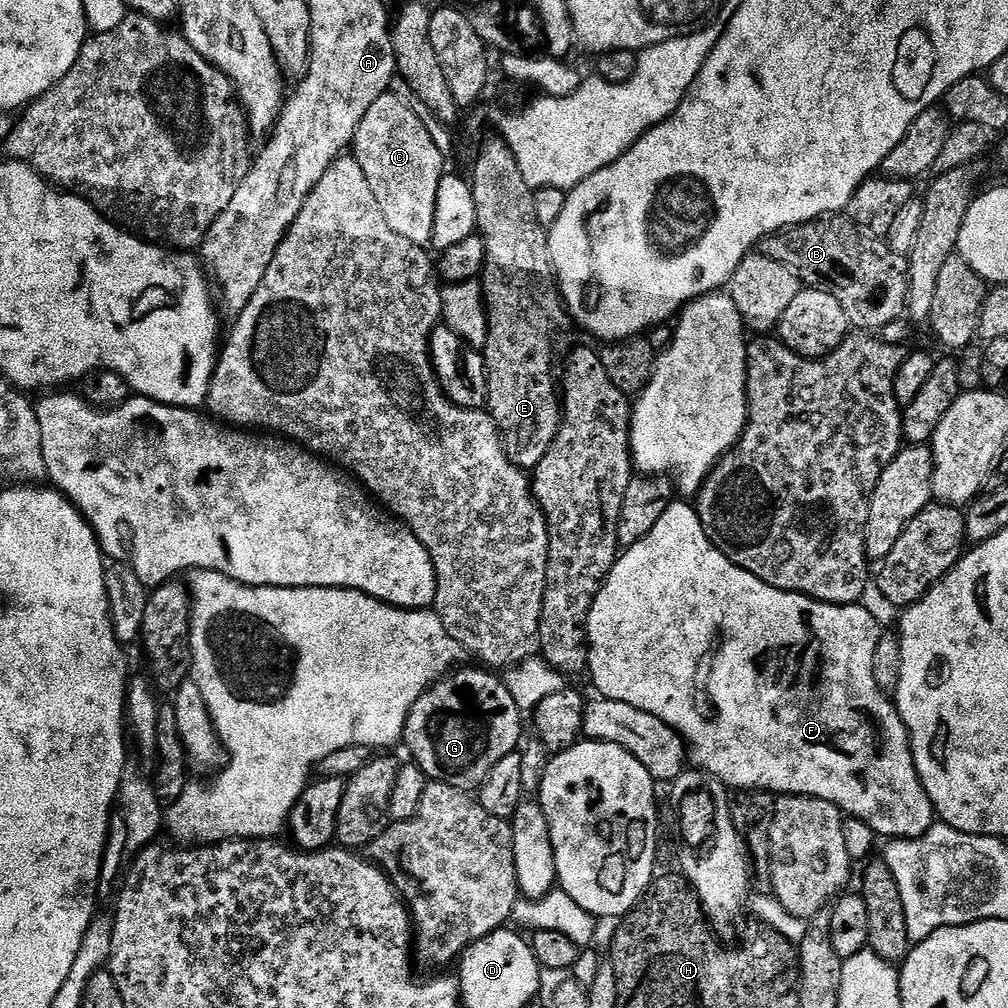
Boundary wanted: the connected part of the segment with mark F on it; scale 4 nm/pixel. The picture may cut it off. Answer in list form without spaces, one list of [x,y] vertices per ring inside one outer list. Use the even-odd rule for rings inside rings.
[[[673,502],[666,512],[662,514],[662,518],[659,518],[658,522],[655,523],[654,528],[646,534],[644,540],[638,541],[636,545],[630,545],[617,555],[616,563],[608,571],[608,576],[604,583],[601,584],[598,594],[590,601],[590,607],[586,613],[586,620],[588,619],[588,656],[586,652],[586,668],[588,664],[588,672],[592,675],[592,684],[600,691],[597,693],[603,699],[626,702],[638,710],[646,710],[650,714],[654,714],[654,718],[658,718],[662,722],[666,722],[666,726],[670,726],[683,738],[691,763],[693,760],[696,763],[693,765],[699,771],[708,772],[714,778],[722,781],[729,789],[759,790],[761,792],[783,794],[786,796],[813,796],[819,800],[825,800],[836,805],[841,813],[847,814],[849,817],[866,822],[866,825],[873,829],[877,837],[883,838],[883,836],[888,836],[887,838],[895,838],[897,840],[913,840],[930,831],[932,825],[937,823],[938,817],[932,808],[932,803],[926,794],[926,790],[920,784],[920,775],[912,757],[912,741],[908,739],[908,728],[902,722],[895,703],[885,695],[874,680],[874,652],[876,643],[881,638],[882,628],[876,625],[875,618],[863,608],[864,606],[860,602],[854,604],[823,604],[821,600],[811,600],[809,596],[803,596],[797,592],[783,592],[781,588],[775,588],[766,582],[762,582],[754,574],[750,574],[746,570],[742,570],[734,562],[730,562],[730,558],[726,558],[726,554],[722,554],[722,550],[718,550],[718,546],[714,546],[714,542],[710,542],[710,538],[704,532],[700,516],[696,513],[696,509],[691,503],[679,504],[679,502]]]

